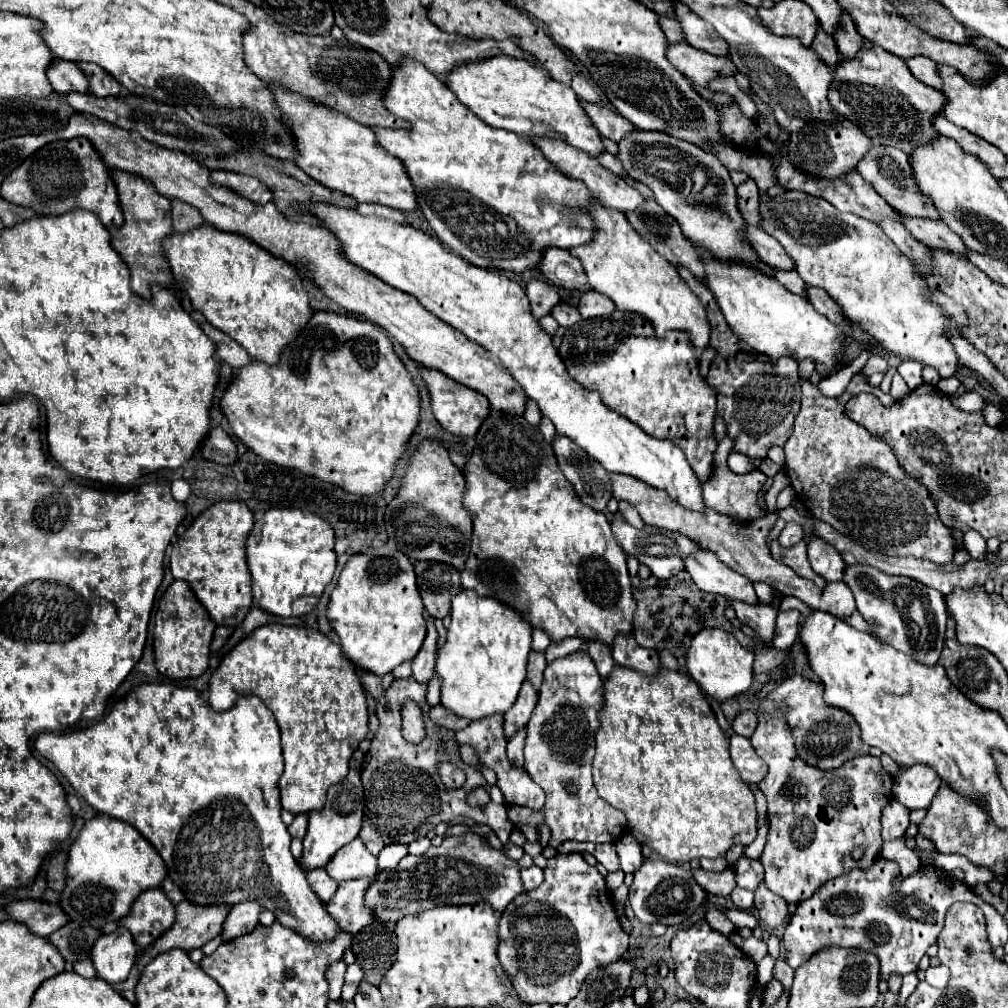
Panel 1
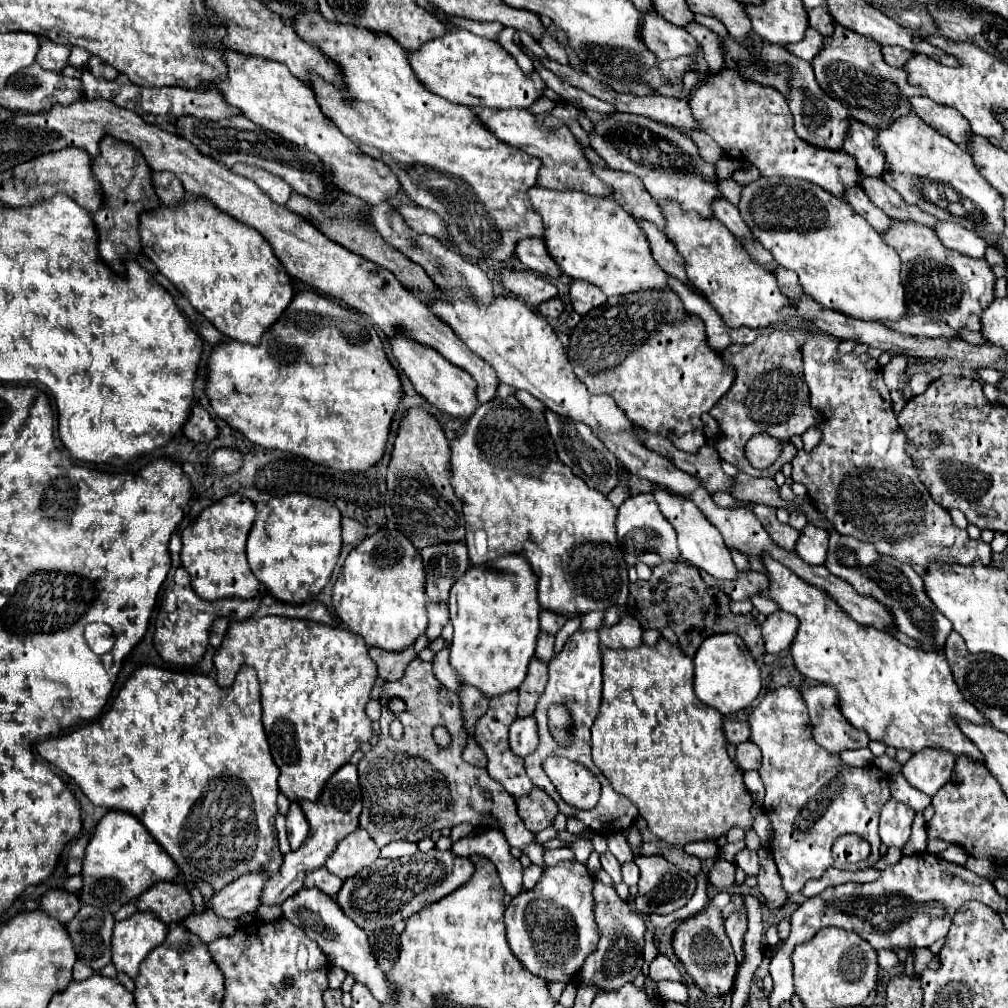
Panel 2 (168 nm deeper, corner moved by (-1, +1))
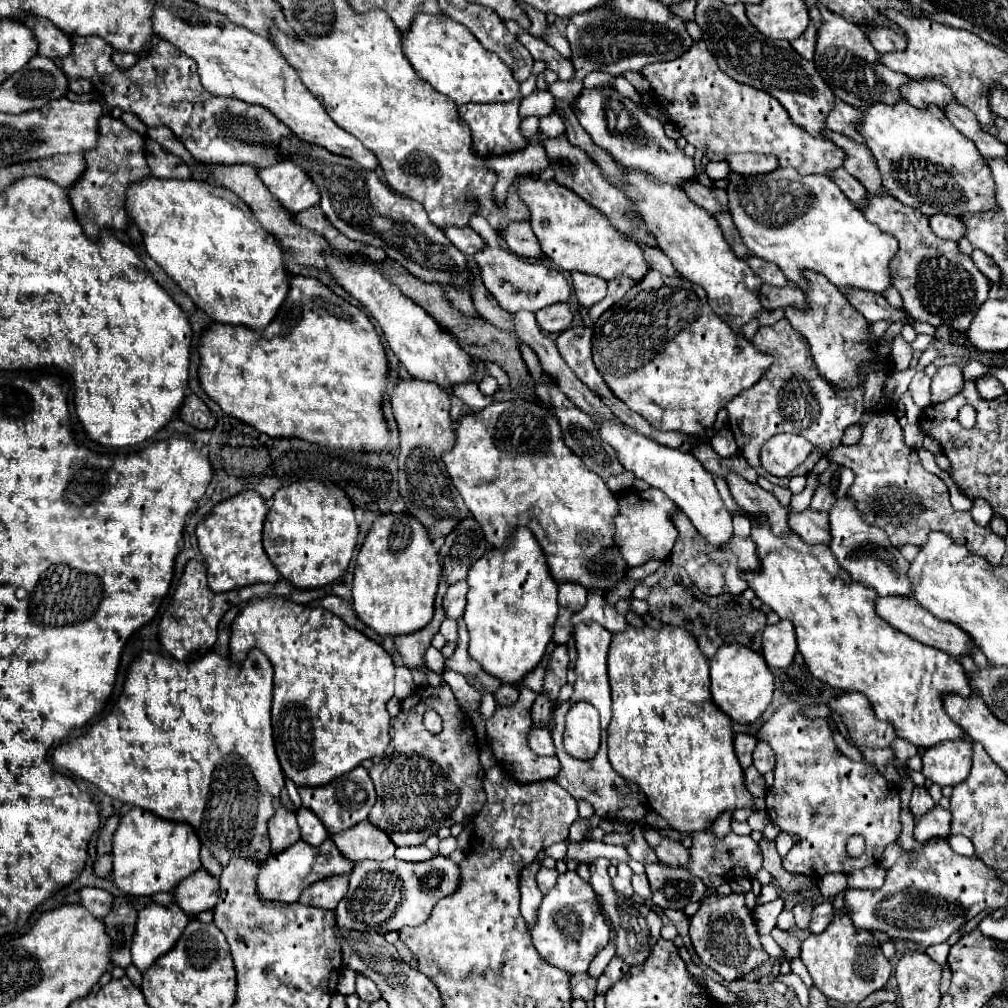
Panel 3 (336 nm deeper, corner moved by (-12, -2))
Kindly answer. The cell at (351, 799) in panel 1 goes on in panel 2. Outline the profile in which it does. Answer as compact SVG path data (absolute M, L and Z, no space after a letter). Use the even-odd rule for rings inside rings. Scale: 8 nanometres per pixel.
M345 764L343 768L339 768L331 776L331 780L325 784L325 792L321 794L321 800L317 800L317 802L299 800L299 806L303 808L303 812L307 816L309 836L301 844L301 848L285 854L285 862L281 866L281 872L277 876L273 876L273 880L269 880L263 888L261 904L267 904L267 906L283 904L289 896L293 896L293 892L301 890L305 874L315 870L315 868L321 868L325 864L325 860L335 852L337 844L359 826L361 786L359 786L359 780L357 780L357 766Z

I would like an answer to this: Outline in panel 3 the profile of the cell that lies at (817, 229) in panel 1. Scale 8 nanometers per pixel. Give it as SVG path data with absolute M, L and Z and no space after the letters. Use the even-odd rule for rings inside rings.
M780 167L780 171L776 169L766 175L738 175L730 171L726 191L728 211L742 237L742 243L752 255L776 263L790 283L806 287L802 271L810 269L826 275L828 281L834 283L840 291L844 291L844 287L860 287L882 293L892 285L888 263L896 253L896 239L880 231L874 223L866 221L864 215L852 205L852 201L826 175L800 175L792 167Z

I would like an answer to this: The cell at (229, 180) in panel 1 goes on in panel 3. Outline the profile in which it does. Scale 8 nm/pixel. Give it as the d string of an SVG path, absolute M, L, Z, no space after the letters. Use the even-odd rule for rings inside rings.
M282 161L258 171L262 183L290 213L300 213L320 203L320 191L308 173L294 161Z

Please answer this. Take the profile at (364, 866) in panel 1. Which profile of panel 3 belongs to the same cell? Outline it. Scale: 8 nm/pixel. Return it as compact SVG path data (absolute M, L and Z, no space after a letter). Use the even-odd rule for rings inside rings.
M368 819L362 823L356 823L354 827L332 835L332 841L336 847L348 855L352 861L364 861L364 859L390 859L394 857L396 845L390 841L390 837L374 827Z

